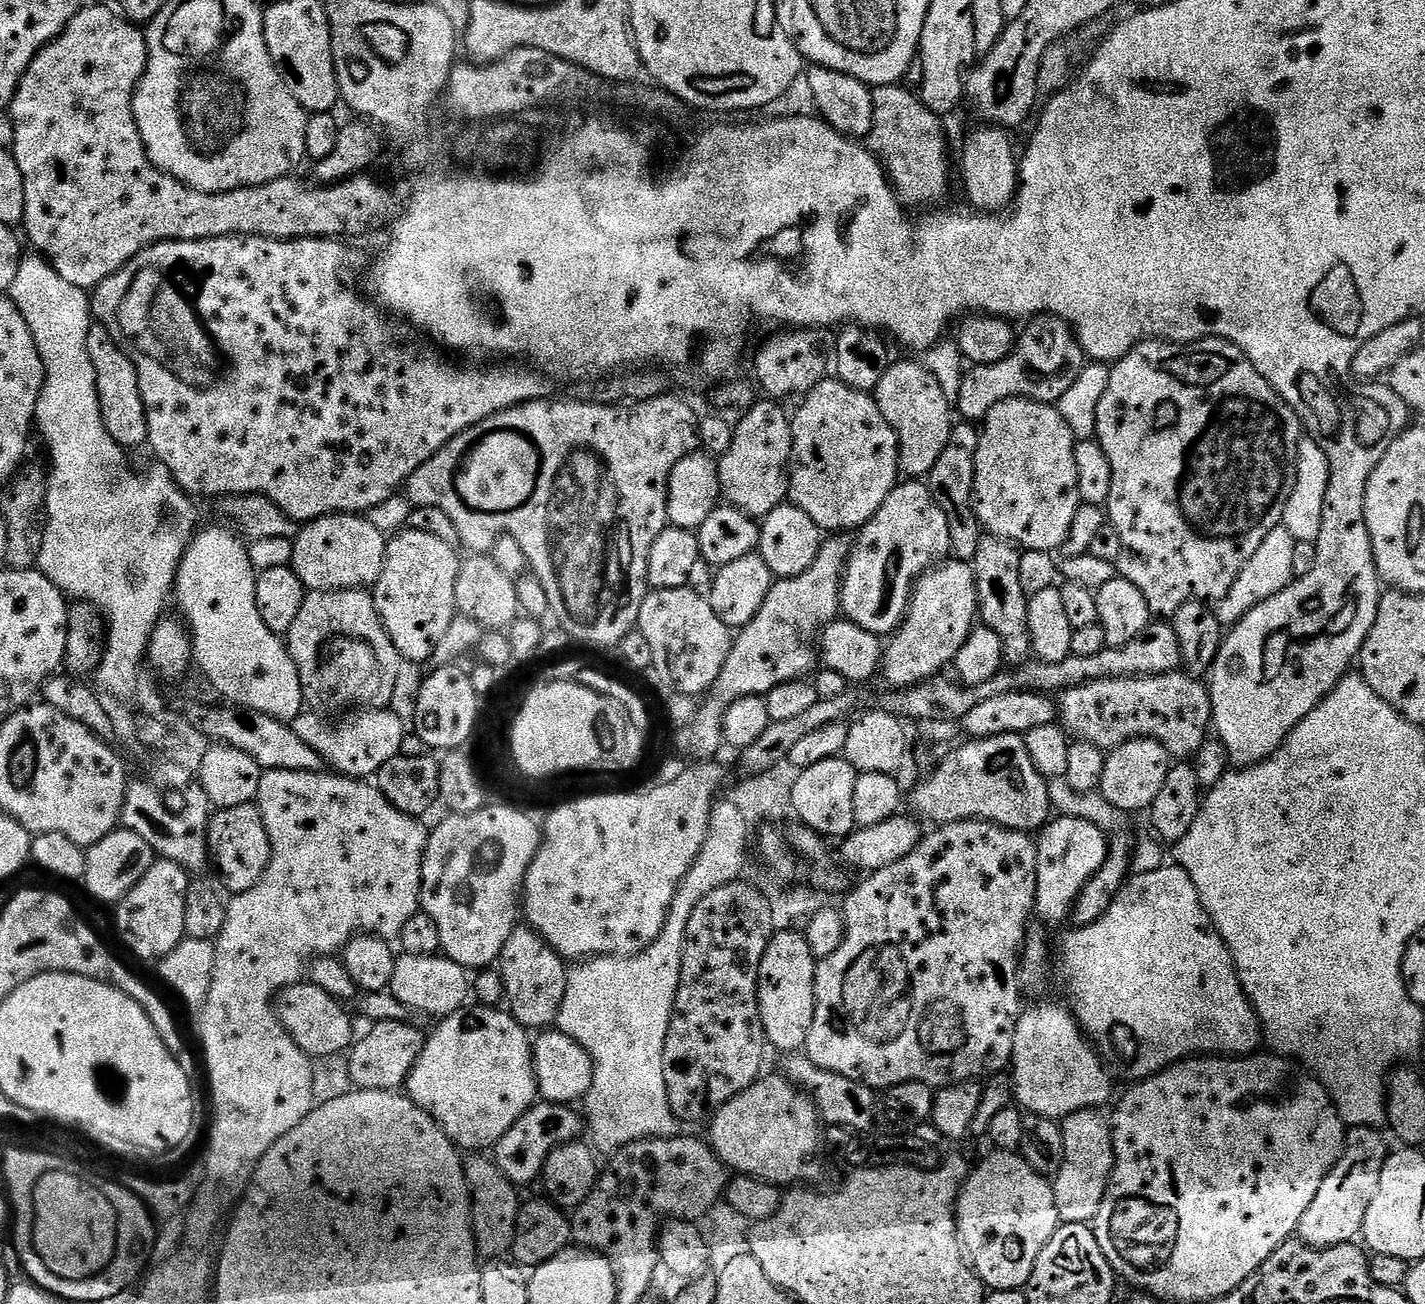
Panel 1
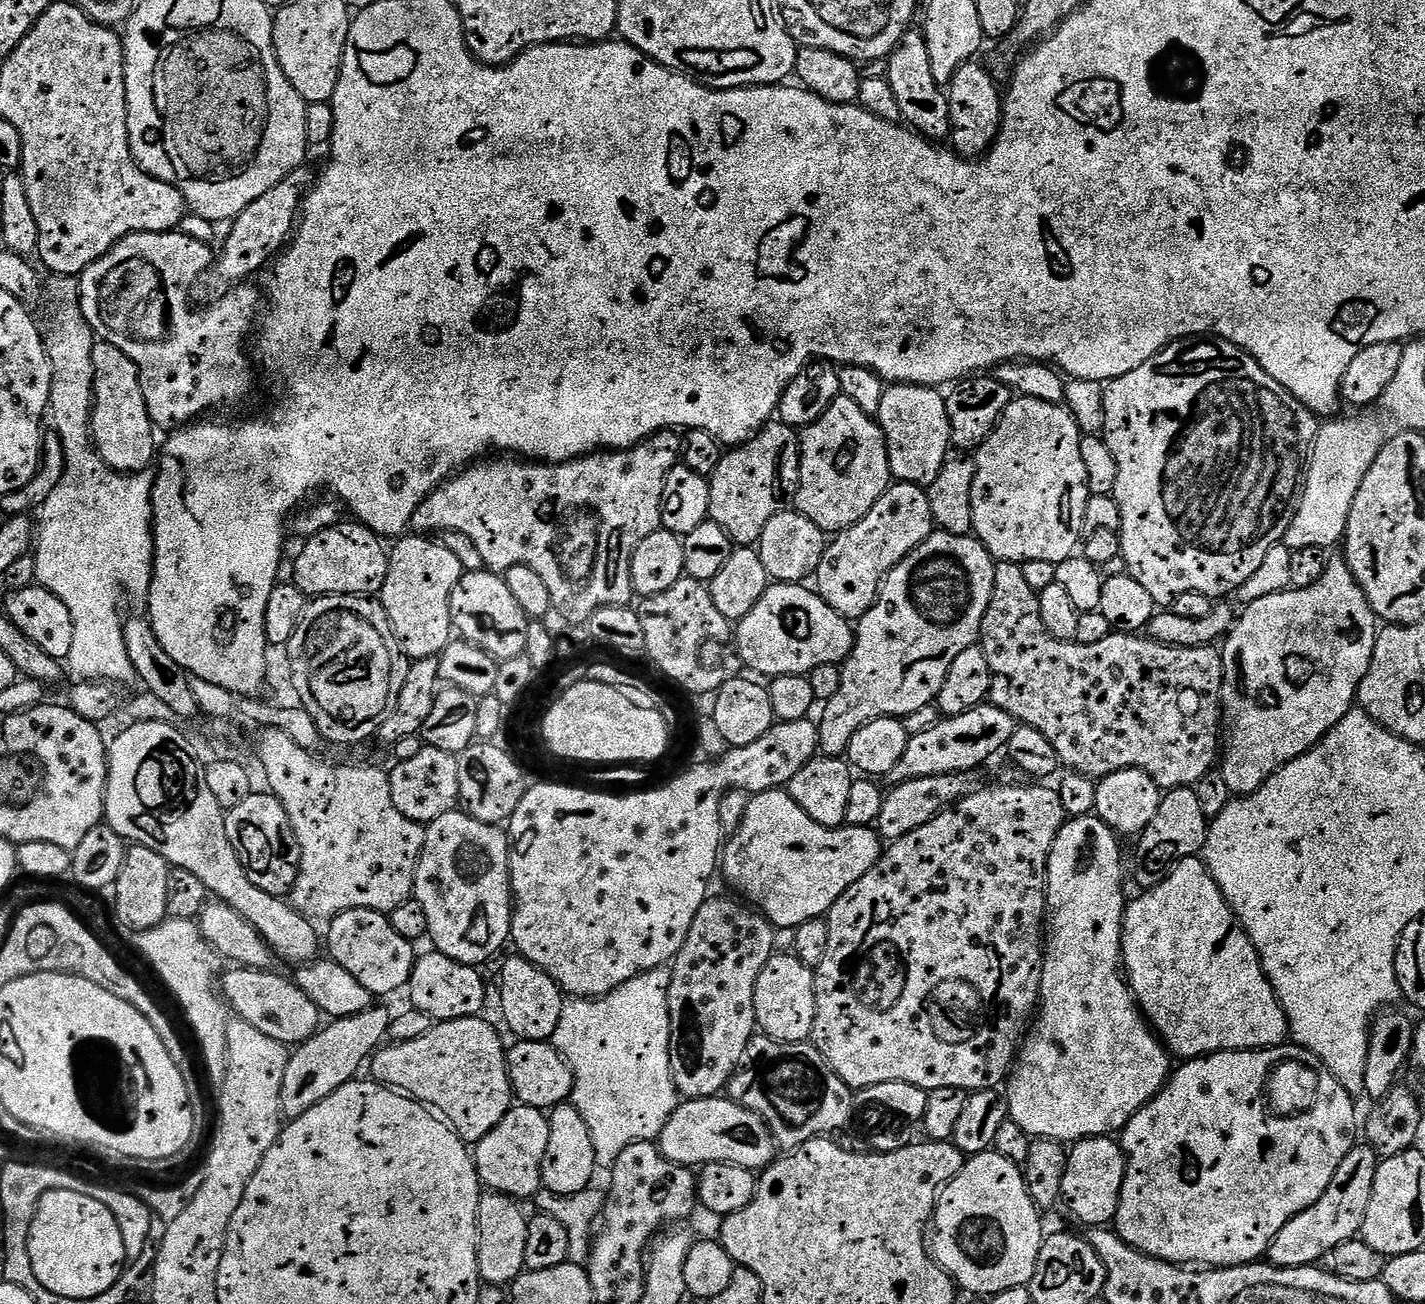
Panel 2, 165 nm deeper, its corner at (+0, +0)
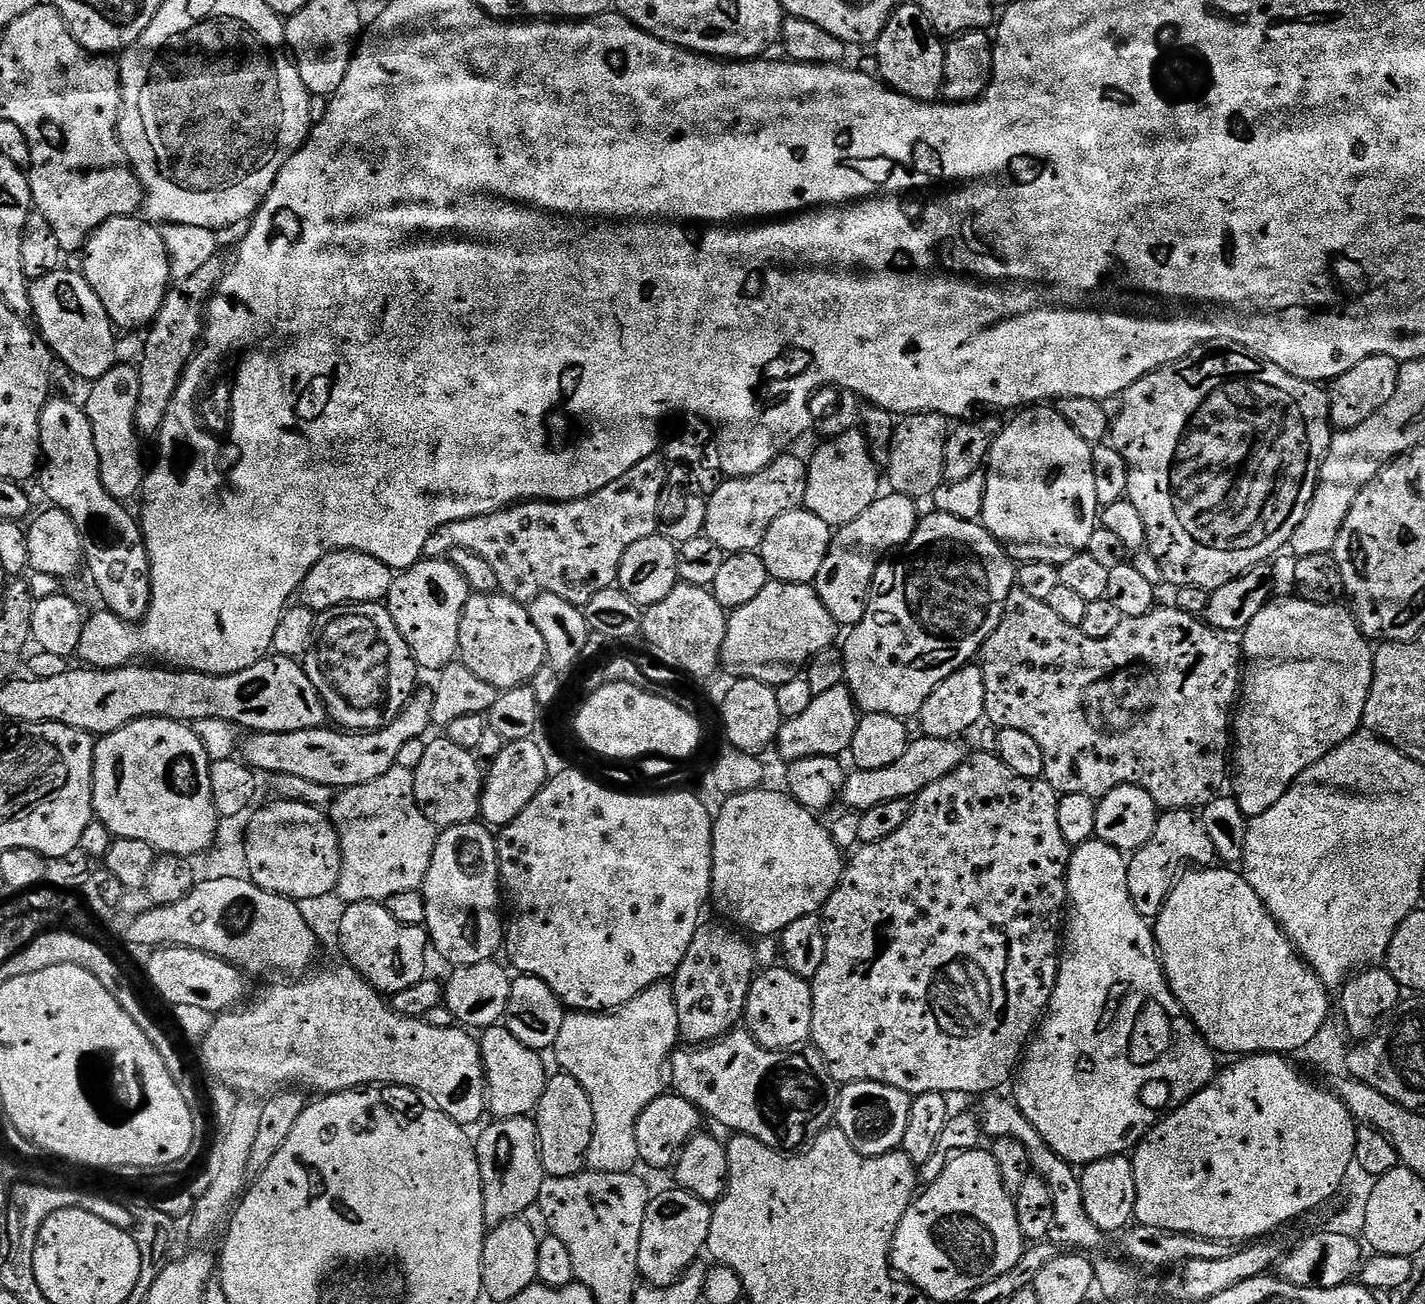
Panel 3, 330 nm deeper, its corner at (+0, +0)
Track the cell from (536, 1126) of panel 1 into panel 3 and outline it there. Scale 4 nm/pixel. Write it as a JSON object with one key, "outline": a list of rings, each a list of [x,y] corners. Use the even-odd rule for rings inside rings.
{"outline":[[[519,1116],[493,1119],[491,1123],[480,1140],[478,1136],[475,1141],[484,1191],[484,1223],[489,1229],[507,1220],[523,1217],[524,1211],[539,1201],[542,1182],[546,1178],[540,1161],[540,1139],[535,1119]]]}

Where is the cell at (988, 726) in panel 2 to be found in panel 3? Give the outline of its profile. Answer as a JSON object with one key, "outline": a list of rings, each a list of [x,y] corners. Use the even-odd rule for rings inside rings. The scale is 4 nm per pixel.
{"outline":[[[921,735],[920,740],[913,739],[908,745],[906,754],[898,758],[898,762],[886,766],[882,770],[862,770],[856,768],[849,771],[844,778],[844,791],[842,804],[845,809],[862,813],[870,810],[870,806],[879,806],[881,802],[894,802],[895,800],[911,801],[926,786],[938,782],[938,778],[946,778],[966,755],[966,749],[960,745],[959,739],[943,740]]]}

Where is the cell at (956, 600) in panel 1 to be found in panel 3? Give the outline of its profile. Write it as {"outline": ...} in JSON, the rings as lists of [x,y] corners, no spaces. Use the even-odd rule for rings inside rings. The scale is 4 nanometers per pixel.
{"outline":[[[937,511],[931,515],[917,523],[914,534],[899,549],[893,564],[885,558],[876,567],[866,614],[851,625],[849,632],[852,633],[842,644],[846,662],[844,684],[861,713],[919,717],[926,698],[934,694],[937,686],[950,678],[954,670],[977,659],[986,638],[994,634],[1006,598],[1016,584],[1017,565],[1004,545],[985,530],[983,523]]]}

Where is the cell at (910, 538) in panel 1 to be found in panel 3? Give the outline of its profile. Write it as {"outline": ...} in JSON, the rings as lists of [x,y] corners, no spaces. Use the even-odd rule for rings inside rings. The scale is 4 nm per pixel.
{"outline":[[[897,492],[884,494],[873,502],[870,510],[858,514],[854,522],[835,529],[830,550],[822,561],[822,570],[818,570],[814,587],[822,606],[830,610],[830,618],[834,618],[837,625],[851,626],[859,622],[862,614],[866,614],[868,592],[872,589],[876,567],[889,554],[903,548],[914,534],[918,523],[916,508],[917,501],[911,500],[909,496]]]}

